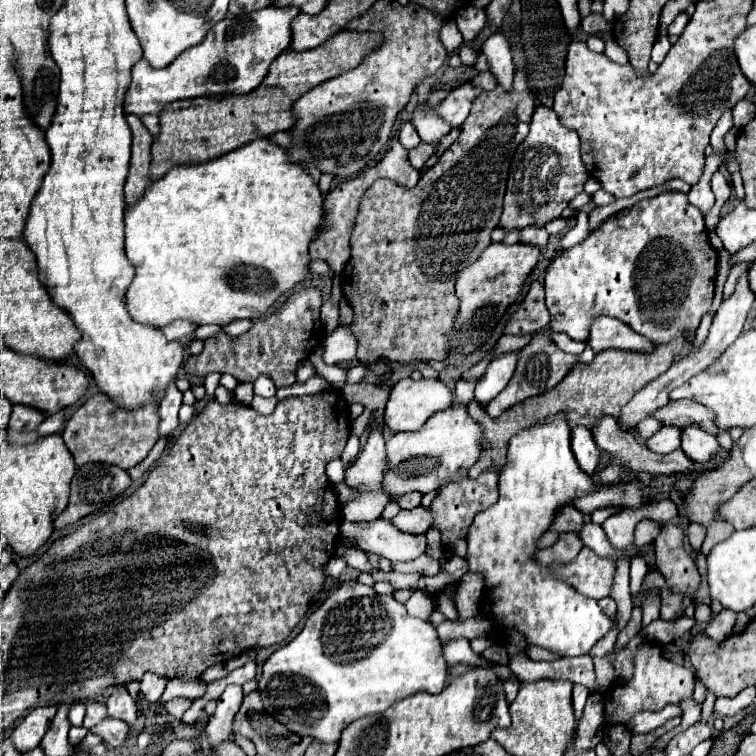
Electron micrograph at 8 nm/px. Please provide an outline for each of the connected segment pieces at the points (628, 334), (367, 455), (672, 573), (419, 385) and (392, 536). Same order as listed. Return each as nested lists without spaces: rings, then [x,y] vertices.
[[[598,317],[590,329],[590,339],[588,345],[600,353],[606,349],[620,349],[620,351],[652,351],[654,343],[642,337],[640,333],[632,331],[628,325],[624,325],[618,319],[612,317]]]
[[[380,431],[370,433],[368,443],[360,451],[354,465],[346,469],[346,485],[360,491],[380,489],[386,473],[386,463],[388,463],[388,457],[386,457],[382,433]]]
[[[666,525],[660,535],[656,537],[654,545],[656,545],[656,567],[658,571],[664,575],[666,579],[666,585],[672,593],[680,593],[682,597],[696,597],[696,591],[700,587],[700,573],[696,569],[696,563],[694,559],[684,551],[682,547],[682,539],[684,539],[684,531],[680,527],[674,527],[674,525]]]
[[[402,379],[386,403],[386,425],[396,431],[416,431],[430,415],[452,405],[450,389],[438,379]]]
[[[376,519],[364,529],[358,529],[354,523],[344,521],[340,533],[352,537],[358,549],[386,557],[388,561],[412,561],[426,551],[424,535],[404,533],[384,519]]]

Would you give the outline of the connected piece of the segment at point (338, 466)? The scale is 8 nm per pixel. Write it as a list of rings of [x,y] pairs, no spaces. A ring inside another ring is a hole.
[[[340,459],[332,461],[332,463],[328,465],[328,469],[326,469],[326,475],[328,475],[330,483],[334,483],[334,485],[344,483],[344,465],[342,465],[342,461],[340,461]]]

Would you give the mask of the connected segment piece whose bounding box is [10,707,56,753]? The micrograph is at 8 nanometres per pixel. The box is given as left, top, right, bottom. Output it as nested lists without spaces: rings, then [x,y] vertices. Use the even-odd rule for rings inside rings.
[[[42,707],[30,711],[26,717],[20,719],[18,727],[12,731],[10,741],[20,751],[32,751],[40,745],[44,733],[48,731],[48,725],[52,723],[52,717],[56,715],[56,707]]]

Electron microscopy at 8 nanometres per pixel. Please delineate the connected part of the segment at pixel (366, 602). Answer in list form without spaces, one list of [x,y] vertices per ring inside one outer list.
[[[346,581],[306,619],[304,629],[288,645],[276,649],[262,667],[258,691],[264,709],[296,735],[310,735],[322,743],[338,743],[342,731],[356,719],[384,713],[392,703],[416,691],[440,693],[448,683],[448,669],[436,627],[410,617],[394,597],[378,595],[372,587]]]

